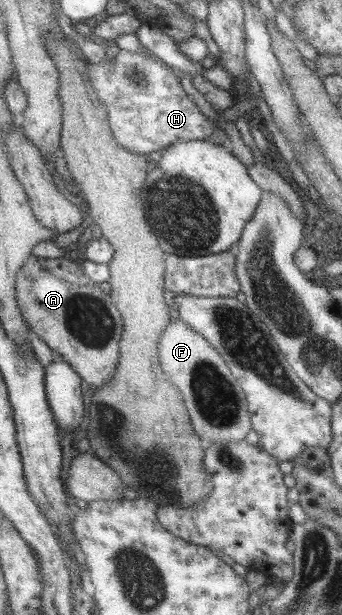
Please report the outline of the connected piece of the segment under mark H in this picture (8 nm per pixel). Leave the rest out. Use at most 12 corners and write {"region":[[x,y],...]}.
{"region":[[145,48],[88,63],[113,138],[155,156],[221,131]]}

